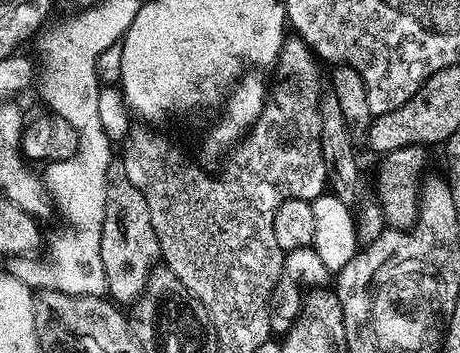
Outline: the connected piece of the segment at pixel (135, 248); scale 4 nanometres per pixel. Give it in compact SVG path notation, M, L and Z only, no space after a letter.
M112 160L107 169L105 180L105 216L101 224L101 244L99 245L101 256L101 282L107 285L106 297L116 304L134 304L143 294L145 284L149 280L151 271L160 265L159 241L157 232L153 232L153 220L149 220L149 204L145 204L145 196L137 188L133 188L133 180L125 176L125 168L122 161Z

